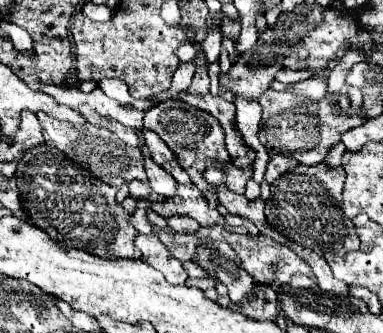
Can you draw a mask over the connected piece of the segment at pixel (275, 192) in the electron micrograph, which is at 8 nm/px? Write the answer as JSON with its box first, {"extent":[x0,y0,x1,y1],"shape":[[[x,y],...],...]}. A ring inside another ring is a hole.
{"extent":[264,164,360,256],"shape":[[[300,164],[270,184],[270,198],[266,200],[264,208],[266,222],[288,240],[314,250],[318,256],[324,256],[328,252],[344,256],[348,252],[360,250],[360,240],[354,232],[354,224],[350,218],[346,218],[340,206],[342,186],[344,170],[326,168],[324,164]]]}

